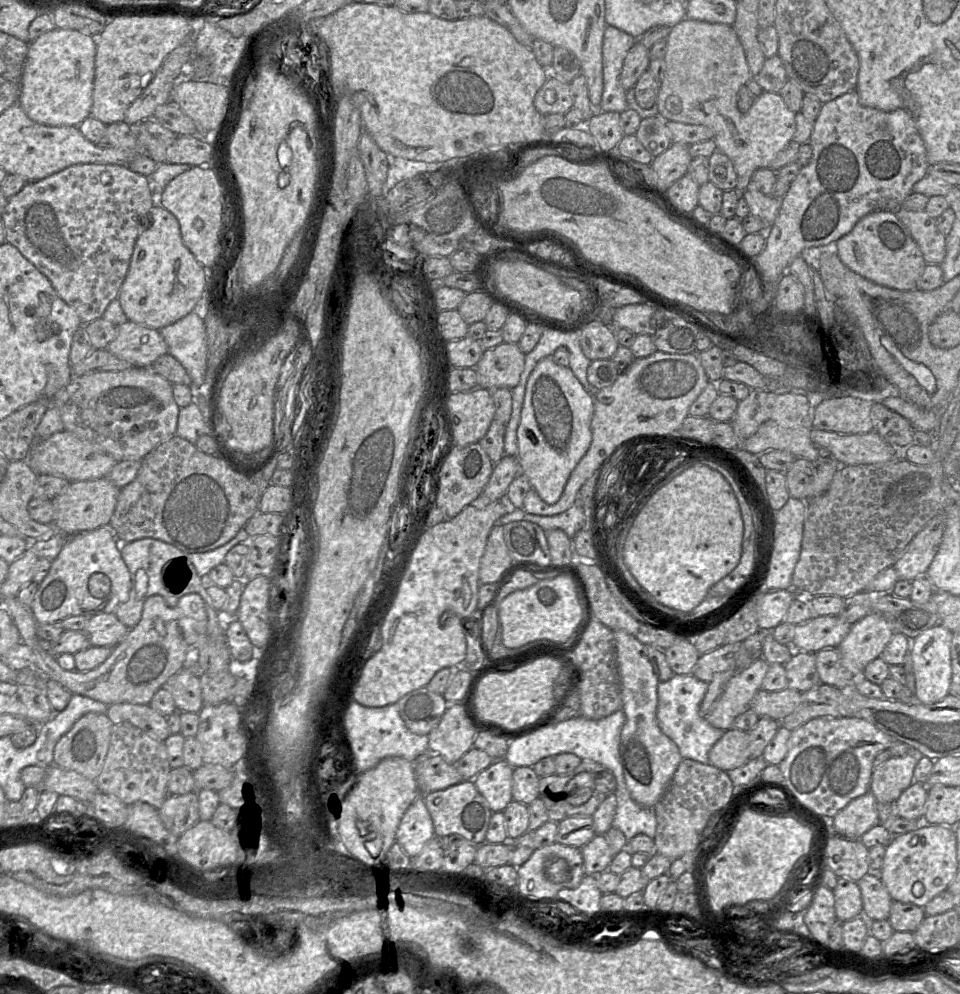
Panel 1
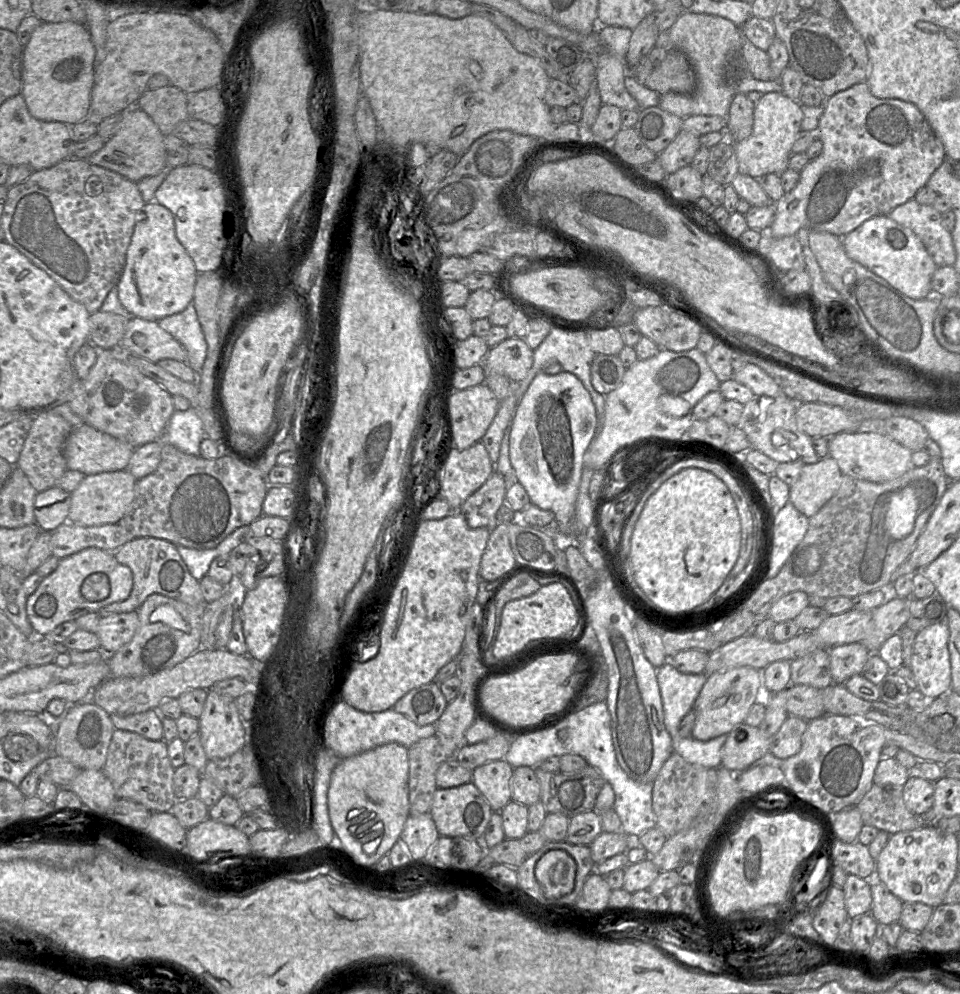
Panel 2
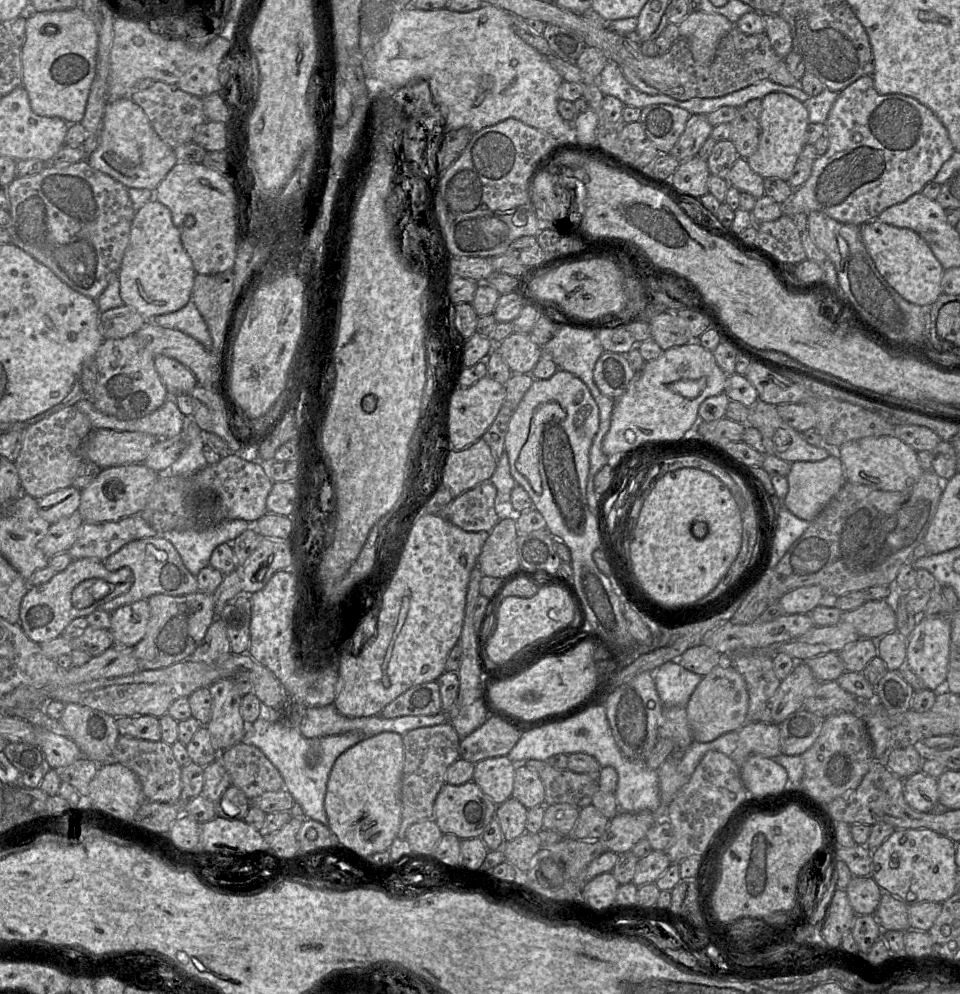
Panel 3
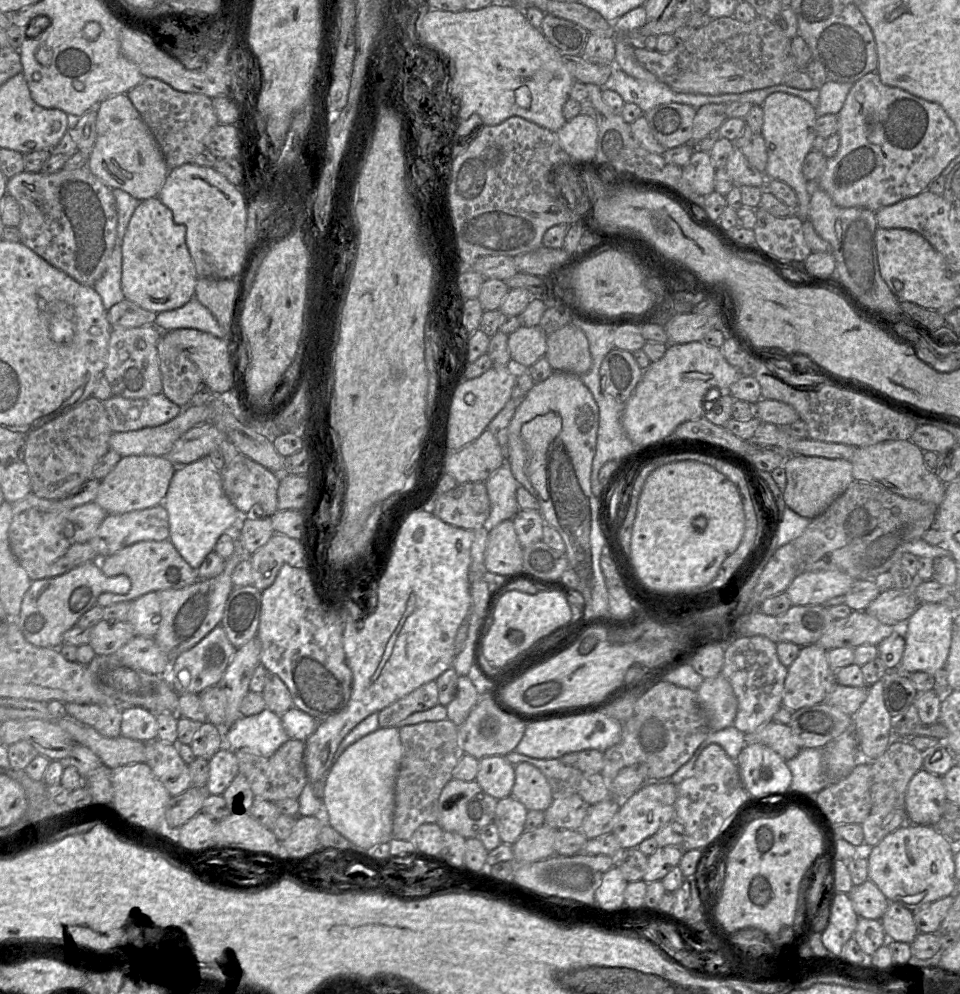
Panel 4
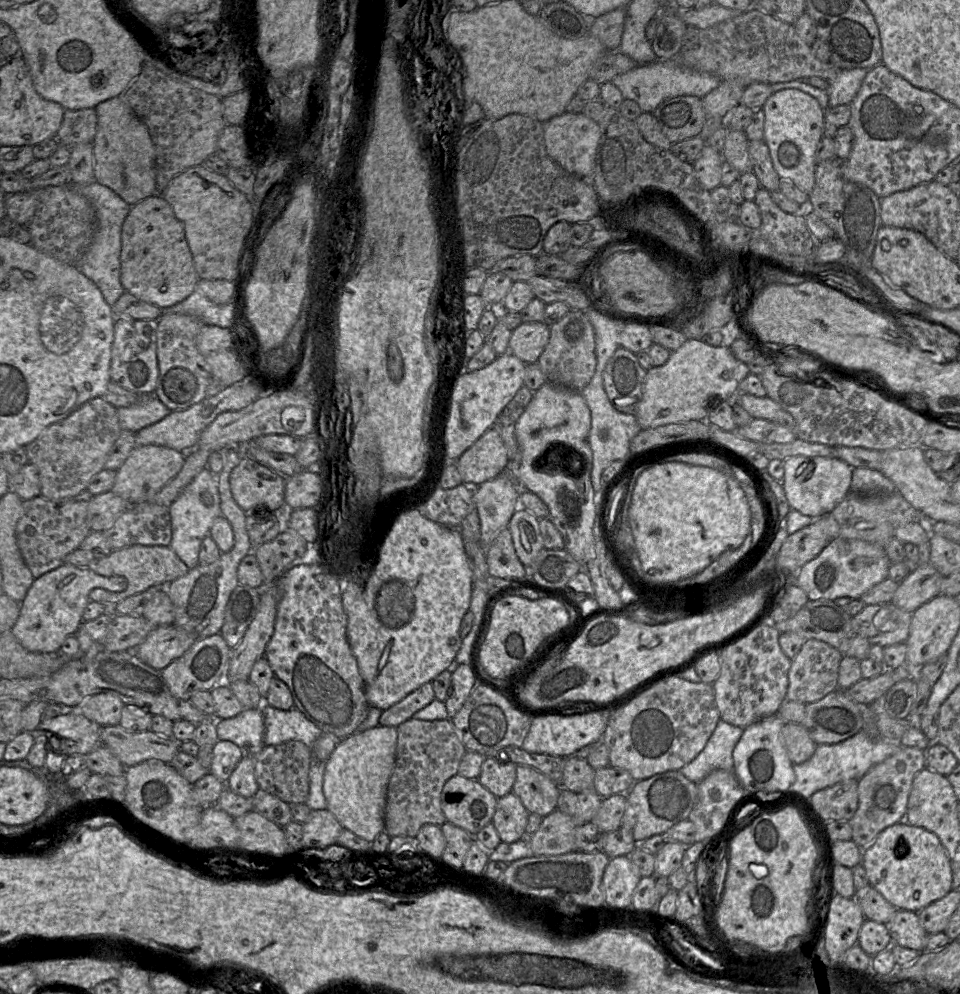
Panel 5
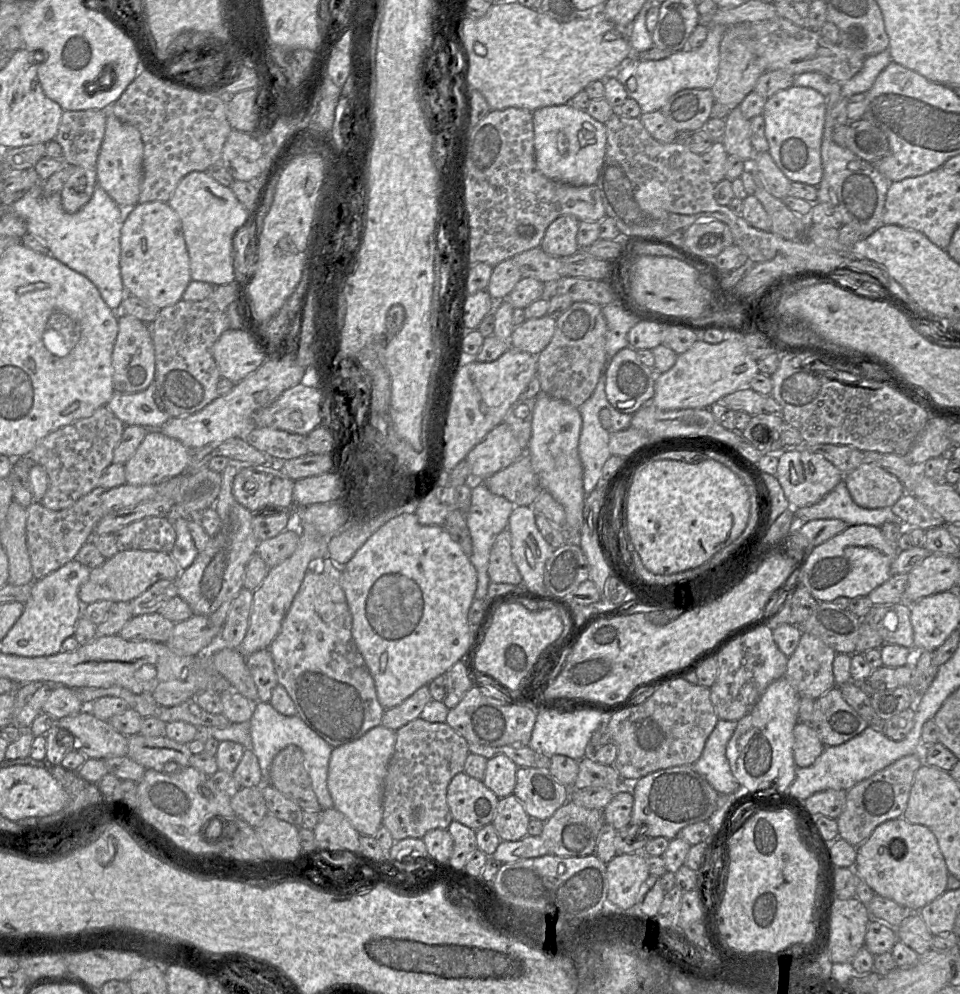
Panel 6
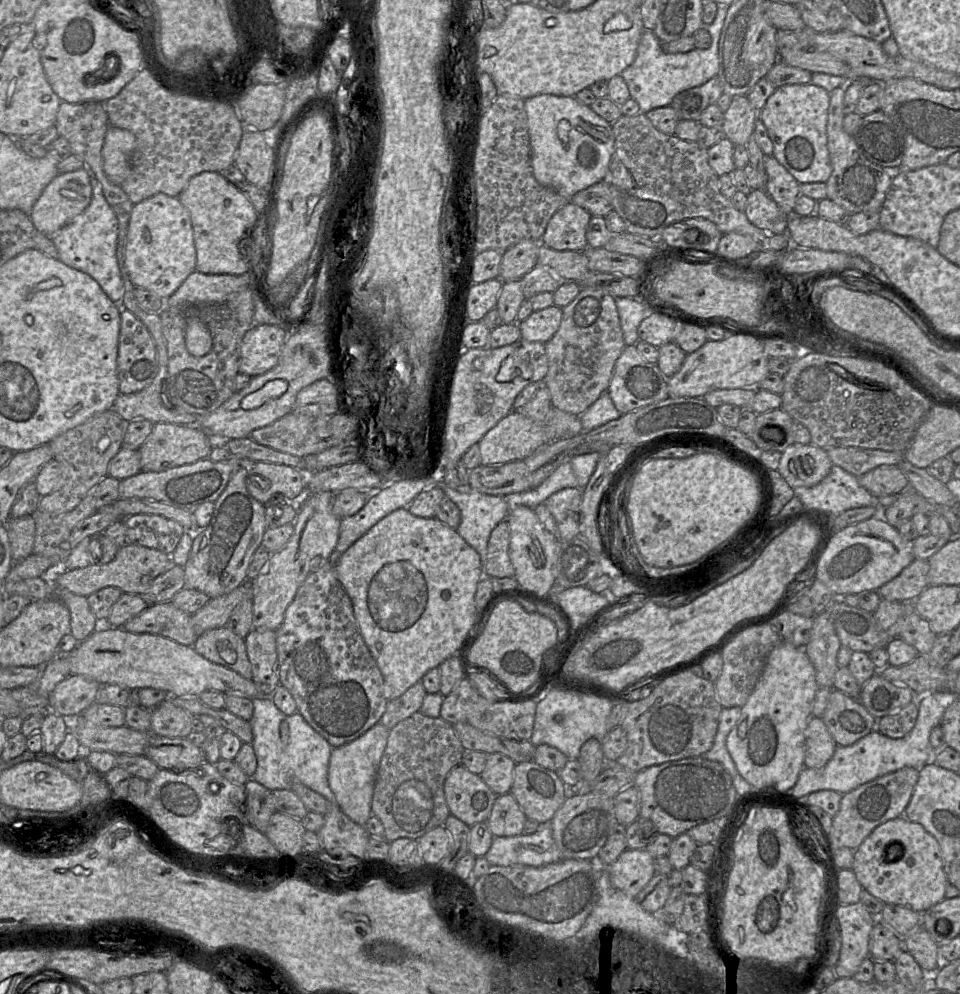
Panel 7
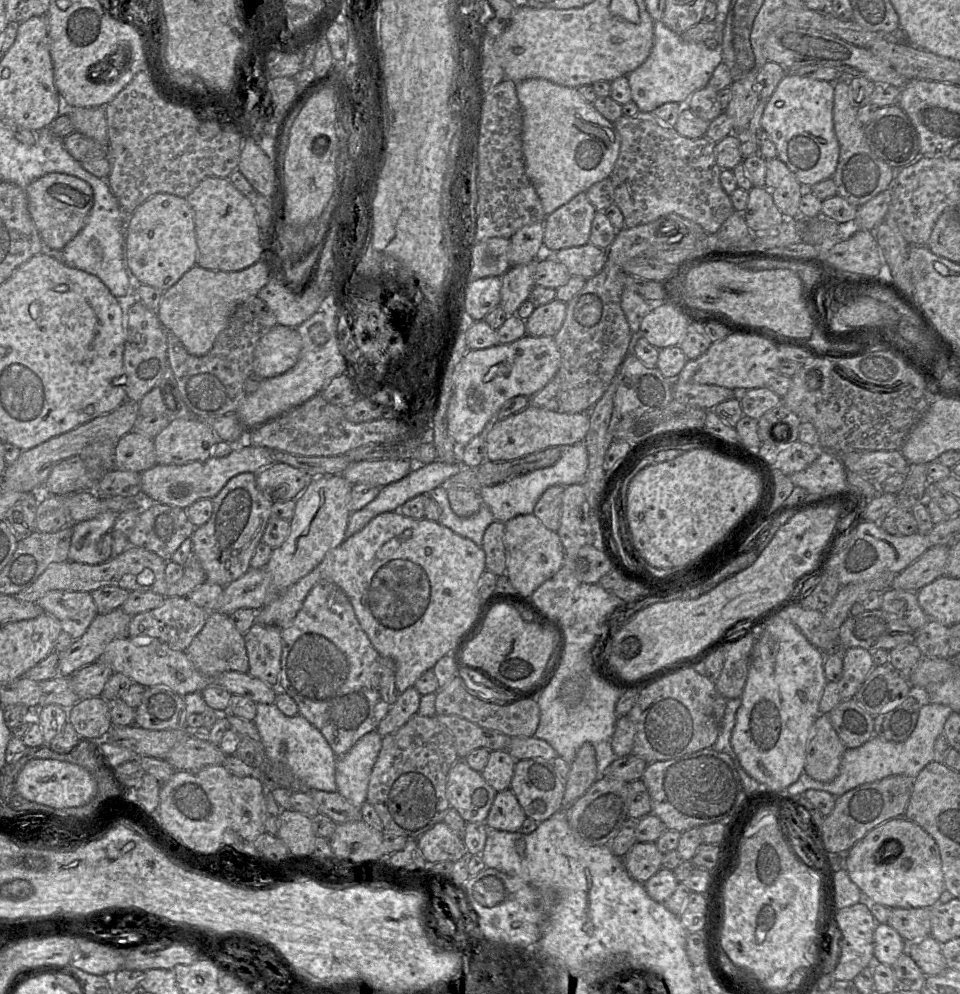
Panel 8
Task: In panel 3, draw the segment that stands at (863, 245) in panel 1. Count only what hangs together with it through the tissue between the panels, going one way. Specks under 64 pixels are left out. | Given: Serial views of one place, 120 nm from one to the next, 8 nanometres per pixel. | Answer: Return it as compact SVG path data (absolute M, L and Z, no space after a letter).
M875 219L860 226L862 241L874 261L879 273L888 284L905 300L920 306L931 306L943 293L941 279L944 268L933 254L926 241L916 232L898 228Z

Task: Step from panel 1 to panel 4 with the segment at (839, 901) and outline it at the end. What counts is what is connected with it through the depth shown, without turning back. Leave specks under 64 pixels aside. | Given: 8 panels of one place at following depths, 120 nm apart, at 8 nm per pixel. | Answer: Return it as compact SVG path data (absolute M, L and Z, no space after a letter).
M871 881L853 885L848 893L854 911L859 917L881 920L889 901L881 890Z

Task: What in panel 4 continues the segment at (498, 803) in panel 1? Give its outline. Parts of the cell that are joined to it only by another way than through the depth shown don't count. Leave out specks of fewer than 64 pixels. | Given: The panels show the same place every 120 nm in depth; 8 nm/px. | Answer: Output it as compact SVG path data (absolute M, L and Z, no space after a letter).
M505 756L483 757L475 781L497 800L509 797L515 783L515 765Z

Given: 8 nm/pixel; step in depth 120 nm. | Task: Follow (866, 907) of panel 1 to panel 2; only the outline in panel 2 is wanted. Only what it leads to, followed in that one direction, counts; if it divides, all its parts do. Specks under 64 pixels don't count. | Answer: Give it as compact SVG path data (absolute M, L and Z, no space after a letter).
M874 877L872 879L865 879L865 880L870 880L870 887L872 894L872 904L870 914L873 916L873 918L878 922L879 925L886 925L893 922L899 922L899 918L903 908L903 902L894 894L892 894L889 891L889 889L885 886L885 884L882 883L881 881L874 879Z

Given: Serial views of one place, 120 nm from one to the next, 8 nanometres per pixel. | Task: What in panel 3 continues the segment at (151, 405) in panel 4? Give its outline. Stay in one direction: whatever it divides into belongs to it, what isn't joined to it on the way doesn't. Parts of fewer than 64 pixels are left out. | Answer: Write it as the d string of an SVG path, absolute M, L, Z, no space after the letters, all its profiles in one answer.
M88 396L78 401L75 406L88 417L93 429L142 432L158 439L169 439L181 434L187 421L187 417L179 410L172 397L168 397L156 411L131 420L121 420L100 412Z

